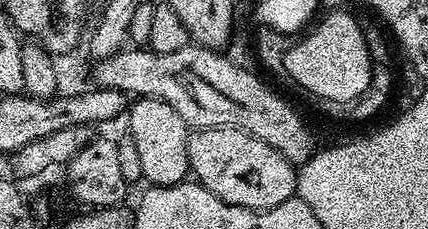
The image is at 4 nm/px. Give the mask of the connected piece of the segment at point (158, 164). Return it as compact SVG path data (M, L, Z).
M147 96L135 99L129 105L128 119L130 128L128 135L136 142L136 151L140 154L140 170L142 180L147 185L163 188L173 184L181 184L191 175L190 170L190 138L191 129L168 106L168 102L160 102Z

